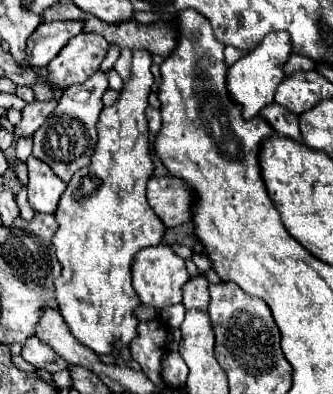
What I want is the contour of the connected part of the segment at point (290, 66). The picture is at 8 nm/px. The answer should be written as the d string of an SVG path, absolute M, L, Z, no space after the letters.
M292 54L290 60L284 65L284 74L289 76L296 70L316 70L316 62L308 56L302 56L302 54Z

